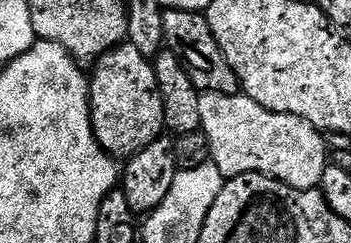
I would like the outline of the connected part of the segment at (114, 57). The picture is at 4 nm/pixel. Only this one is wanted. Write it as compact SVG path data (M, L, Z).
M123 43L99 57L93 69L88 84L94 137L104 152L115 159L135 157L164 133L164 103L156 83L153 60L142 55L133 45Z

